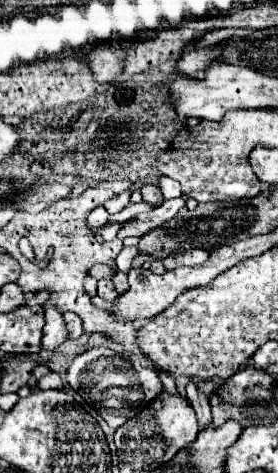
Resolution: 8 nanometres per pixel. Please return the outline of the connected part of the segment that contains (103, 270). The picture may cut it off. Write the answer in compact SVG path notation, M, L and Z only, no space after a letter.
M98 263L98 265L90 267L90 271L88 271L88 275L94 279L112 279L114 273L116 273L116 267L110 267L104 263Z

